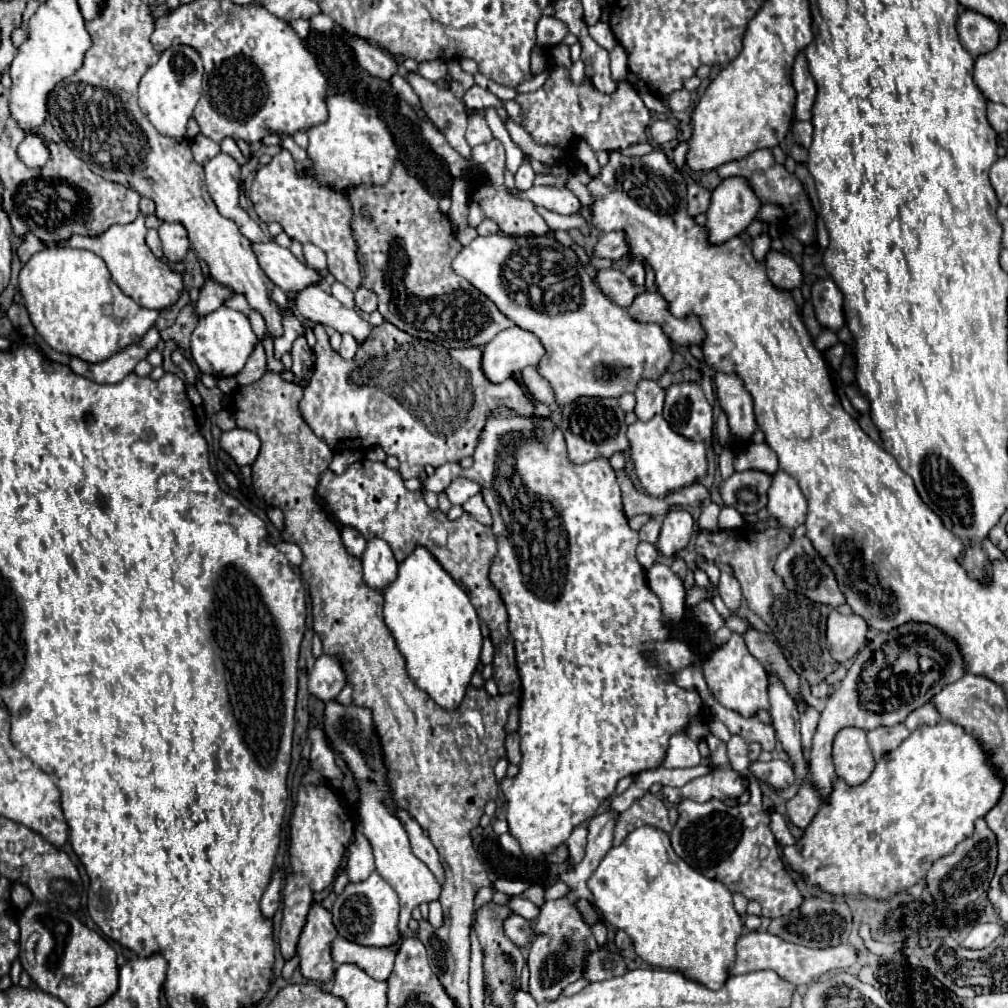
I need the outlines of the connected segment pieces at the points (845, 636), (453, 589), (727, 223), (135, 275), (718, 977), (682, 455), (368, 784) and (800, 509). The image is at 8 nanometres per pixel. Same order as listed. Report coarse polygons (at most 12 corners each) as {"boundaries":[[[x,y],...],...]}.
{"boundaries":[[[828,615],[826,645],[846,663],[866,645],[868,625],[858,615]],[[424,547],[384,591],[416,687],[458,709],[480,619]],[[724,179],[706,211],[708,241],[722,245],[762,205],[746,179]],[[144,215],[68,247],[106,261],[112,281],[146,309],[170,309],[184,275],[148,249]],[[642,825],[588,879],[640,959],[720,989],[732,893]],[[662,415],[628,425],[642,489],[664,497],[706,475],[706,445]],[[326,705],[324,731],[360,785],[358,829],[400,897],[400,931],[440,883],[410,851],[372,713]],[[784,471],[772,475],[766,507],[788,529],[806,521],[806,497]]]}

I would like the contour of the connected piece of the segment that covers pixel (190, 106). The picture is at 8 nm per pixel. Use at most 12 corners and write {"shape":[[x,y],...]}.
{"shape":[[186,45],[140,81],[140,109],[184,137],[202,91],[202,59]]}

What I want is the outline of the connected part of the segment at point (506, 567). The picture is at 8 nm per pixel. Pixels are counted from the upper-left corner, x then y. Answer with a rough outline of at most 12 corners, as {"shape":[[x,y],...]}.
{"shape":[[496,409],[482,485],[522,679],[528,859],[768,679],[672,637],[608,459]]}

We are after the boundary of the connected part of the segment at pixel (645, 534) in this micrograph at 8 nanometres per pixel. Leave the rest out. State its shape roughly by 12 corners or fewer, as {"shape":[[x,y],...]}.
{"shape":[[650,519],[640,529],[640,539],[656,543],[660,535],[660,523]]}

